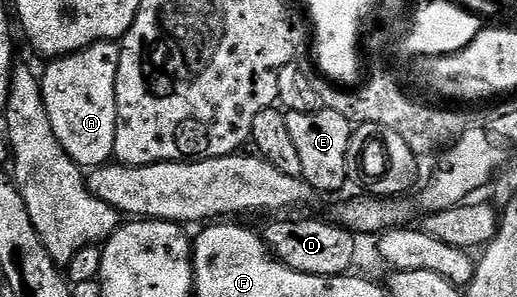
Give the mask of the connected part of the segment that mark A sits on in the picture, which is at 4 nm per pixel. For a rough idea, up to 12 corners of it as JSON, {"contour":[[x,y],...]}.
{"contour":[[120,43],[50,59],[39,79],[59,146],[113,160]]}

